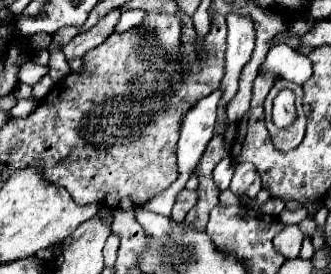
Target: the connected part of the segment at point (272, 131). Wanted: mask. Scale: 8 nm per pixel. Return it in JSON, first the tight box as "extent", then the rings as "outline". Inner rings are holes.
{"extent":[265,79,305,151],"outline":[[[279,79],[273,89],[269,91],[267,99],[269,103],[273,103],[275,95],[279,89],[291,89],[295,91],[296,95],[296,108],[297,108],[297,117],[293,121],[293,125],[289,125],[287,129],[277,129],[271,121],[271,115],[265,115],[265,121],[267,121],[267,129],[269,129],[269,135],[273,139],[273,145],[281,151],[289,151],[289,149],[295,149],[301,141],[303,141],[303,135],[305,135],[305,113],[303,113],[303,87],[301,85],[295,85],[291,81],[285,81],[285,79]]]}

